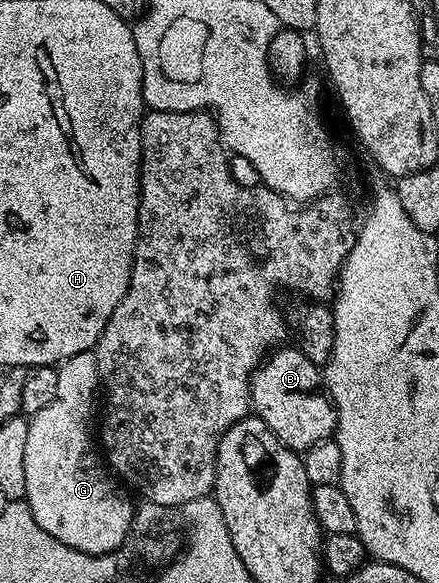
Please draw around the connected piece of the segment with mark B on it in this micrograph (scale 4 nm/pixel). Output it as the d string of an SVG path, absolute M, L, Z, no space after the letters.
M299 347L287 348L274 350L251 376L251 407L282 445L306 451L334 434L339 416L323 384L320 366L307 359Z

